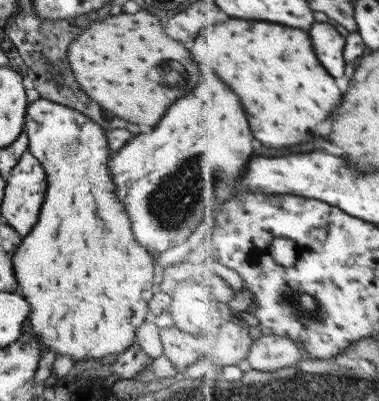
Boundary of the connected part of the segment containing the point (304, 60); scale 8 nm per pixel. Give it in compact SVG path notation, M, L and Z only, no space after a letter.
M231 18L229 22L217 24L213 28L203 28L189 52L193 62L199 64L199 72L215 72L239 94L243 106L247 108L247 116L251 116L251 130L255 132L255 138L267 148L285 148L315 140L319 124L329 120L343 100L335 78L319 62L309 34L299 28Z

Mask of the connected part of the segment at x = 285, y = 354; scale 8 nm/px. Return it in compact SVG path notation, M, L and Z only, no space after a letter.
M263 335L255 339L247 353L246 367L253 371L273 372L294 367L307 358L307 350L287 336Z

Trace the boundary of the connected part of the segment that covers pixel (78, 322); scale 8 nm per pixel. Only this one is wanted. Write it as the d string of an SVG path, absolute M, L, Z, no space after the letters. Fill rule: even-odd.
M39 97L35 101L31 101L27 105L26 113L24 114L24 132L28 139L28 152L38 160L40 166L46 175L45 196L43 203L41 204L37 221L31 227L31 230L27 232L25 236L22 236L21 242L17 245L16 251L12 256L12 270L13 277L16 284L21 288L21 296L25 298L25 302L29 304L29 314L27 315L27 322L31 326L31 332L33 332L33 338L37 338L37 342L41 344L43 350L51 348L57 358L59 356L69 356L72 362L77 360L95 360L99 362L101 358L109 356L111 354L119 354L119 352L125 352L133 342L136 342L135 332L141 322L149 319L147 312L147 300L153 296L153 275L152 270L152 257L145 251L145 248L141 244L137 244L131 236L131 230L129 230L129 220L127 216L123 214L123 208L121 204L115 200L113 196L113 184L108 178L107 164L110 158L111 151L107 148L107 142L103 138L103 132L97 124L93 124L91 120L83 118L79 112L71 110L71 108L63 108L61 104L55 104L50 100L45 100Z

